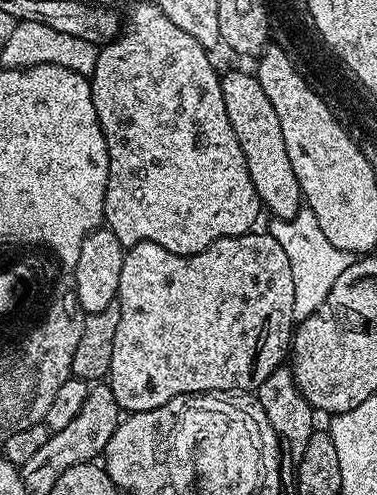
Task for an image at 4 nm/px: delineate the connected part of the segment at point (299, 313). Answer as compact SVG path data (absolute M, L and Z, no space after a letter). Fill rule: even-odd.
M303 207L291 219L274 220L272 224L272 235L275 239L279 239L279 244L282 245L291 263L291 279L295 279L293 316L300 322L310 317L315 311L319 311L319 307L323 307L327 295L331 295L331 287L335 287L335 279L339 279L339 275L347 271L351 257L339 247L335 247L331 239L327 239L327 235L323 235L315 215L308 207Z

